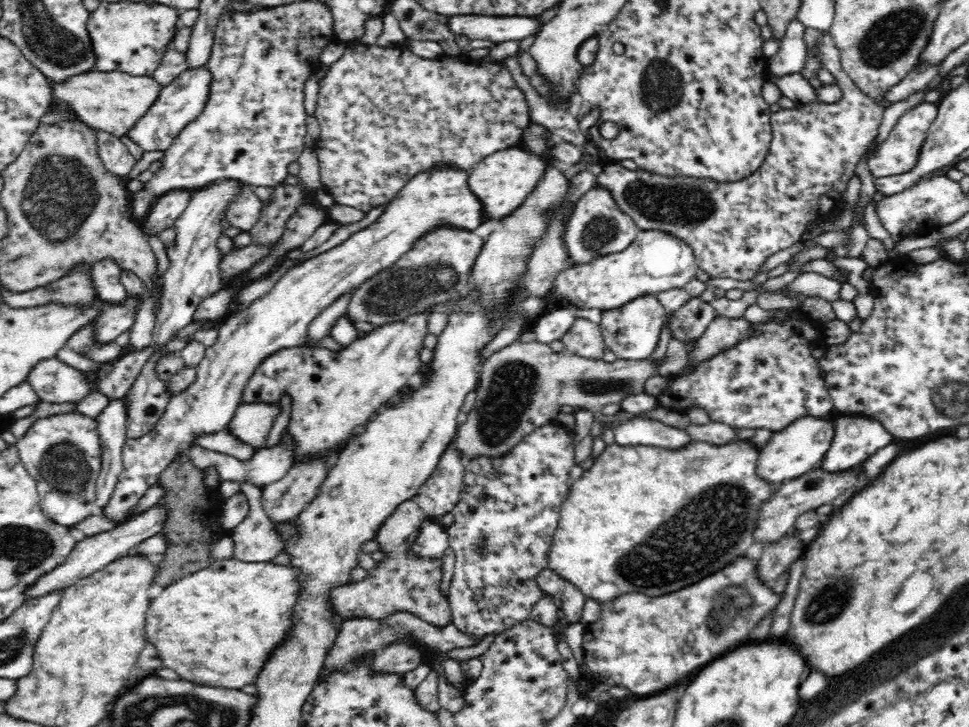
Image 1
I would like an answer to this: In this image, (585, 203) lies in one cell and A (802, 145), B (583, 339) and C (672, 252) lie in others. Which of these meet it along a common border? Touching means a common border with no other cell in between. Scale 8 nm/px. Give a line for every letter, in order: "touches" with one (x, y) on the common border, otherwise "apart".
A: touches (619, 207)
B: apart
C: touches (608, 254)

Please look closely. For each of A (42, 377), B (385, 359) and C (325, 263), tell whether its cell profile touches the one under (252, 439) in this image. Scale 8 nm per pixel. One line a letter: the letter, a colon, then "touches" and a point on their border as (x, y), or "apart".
A: apart
B: touches (260, 401)
C: touches (233, 415)

